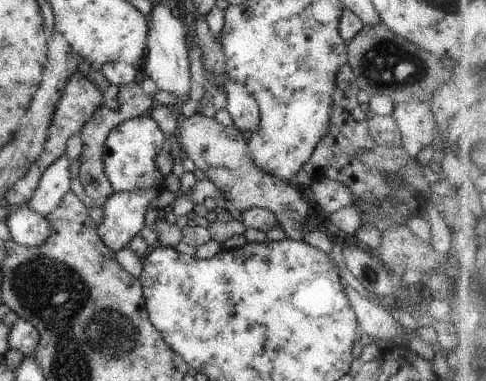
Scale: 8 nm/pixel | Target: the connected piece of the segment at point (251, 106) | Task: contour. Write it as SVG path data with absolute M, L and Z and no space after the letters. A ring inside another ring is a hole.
M234 80L224 85L227 111L230 113L233 125L240 131L255 131L260 122L260 109L255 98L245 89L243 84Z

